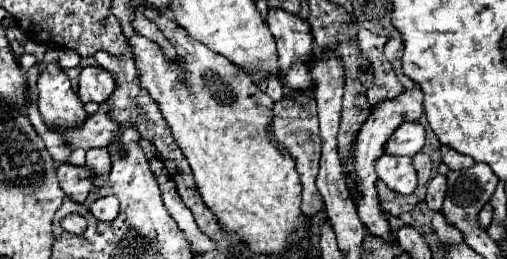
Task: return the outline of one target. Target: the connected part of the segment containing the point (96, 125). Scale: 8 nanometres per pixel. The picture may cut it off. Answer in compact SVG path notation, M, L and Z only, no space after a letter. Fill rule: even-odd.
M101 104L99 112L91 118L81 128L73 128L63 134L63 138L71 144L71 148L107 148L111 142L115 142L115 134L119 132L119 124L109 118L109 106Z

